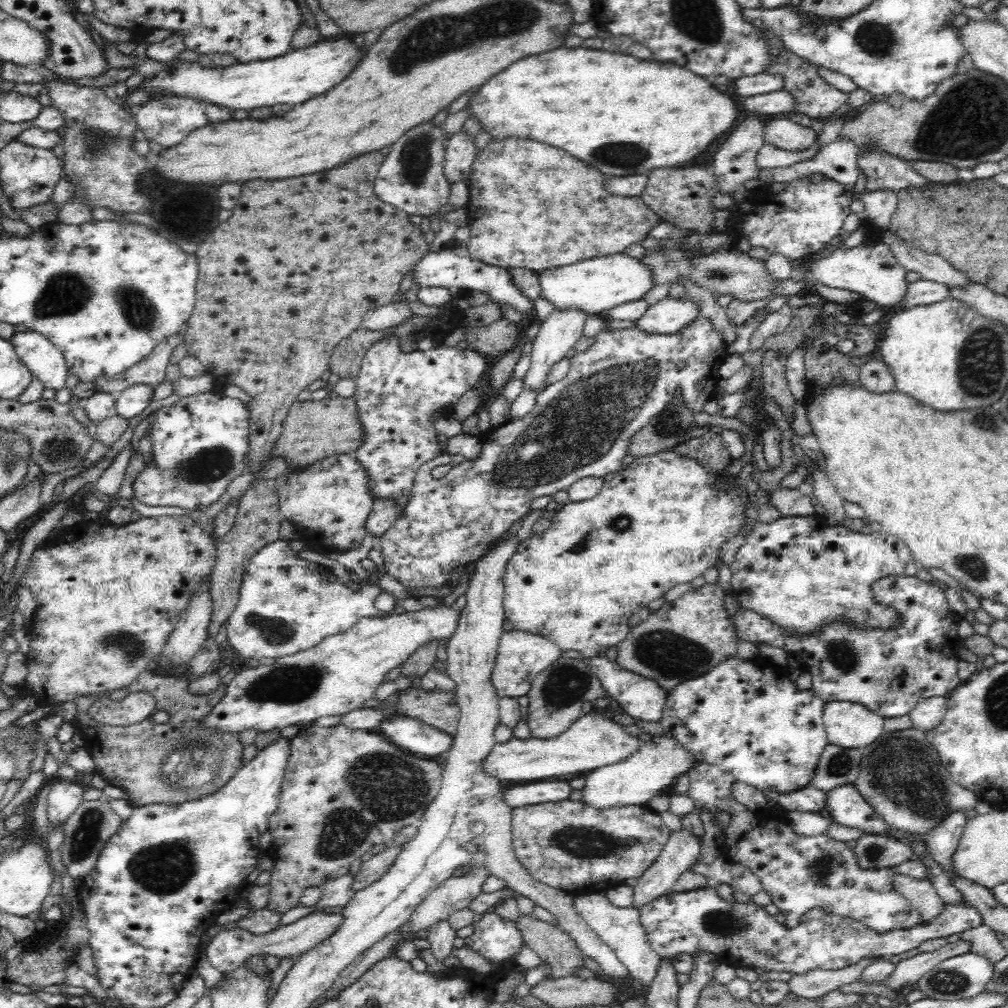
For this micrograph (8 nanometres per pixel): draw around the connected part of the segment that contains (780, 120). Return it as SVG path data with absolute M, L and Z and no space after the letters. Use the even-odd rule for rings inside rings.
M787 115L771 117L764 123L762 131L765 144L792 152L810 148L818 135L812 127L800 125L792 116Z

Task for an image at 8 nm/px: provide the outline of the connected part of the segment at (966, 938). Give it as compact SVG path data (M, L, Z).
M984 923L961 932L959 936L960 940L969 943L968 952L983 956L988 963L994 964L1006 956L1006 950L997 938L995 930Z

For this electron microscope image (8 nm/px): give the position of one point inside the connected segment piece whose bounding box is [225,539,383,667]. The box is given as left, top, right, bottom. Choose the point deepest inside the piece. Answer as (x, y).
(286, 604)

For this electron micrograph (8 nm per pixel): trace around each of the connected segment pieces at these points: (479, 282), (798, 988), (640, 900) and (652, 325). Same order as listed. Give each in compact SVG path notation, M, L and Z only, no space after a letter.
M450 247L443 248L438 254L434 254L434 252L426 254L417 262L413 272L415 282L418 282L421 287L449 288L455 291L459 289L479 290L486 294L490 301L509 304L525 317L528 314L534 314L535 308L532 306L532 301L524 297L520 289L514 287L510 273L506 269L470 259L465 253L457 254Z
M872 956L840 970L812 969L804 974L794 975L787 981L788 990L803 999L817 999L840 988L842 984L860 980L864 969L872 962L870 957Z
M685 828L671 831L668 842L661 850L660 856L656 862L637 878L637 883L632 887L632 903L630 906L640 910L645 904L656 900L662 895L668 894L671 888L676 884L681 874L690 870L692 864L696 864L701 851L700 836L693 834L690 830Z
M667 296L650 306L635 322L634 328L649 335L672 334L691 324L698 316L696 304L688 297L674 299Z

